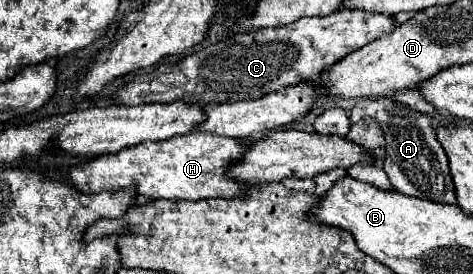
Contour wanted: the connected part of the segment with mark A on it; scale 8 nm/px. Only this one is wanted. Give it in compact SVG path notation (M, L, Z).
M377 97L357 101L355 107L349 111L349 117L351 123L357 123L361 119L373 119L383 127L387 151L383 169L397 191L409 197L419 197L435 203L455 203L455 185L449 173L447 155L435 137L435 129L429 115L419 113L409 105L397 103L391 97Z

